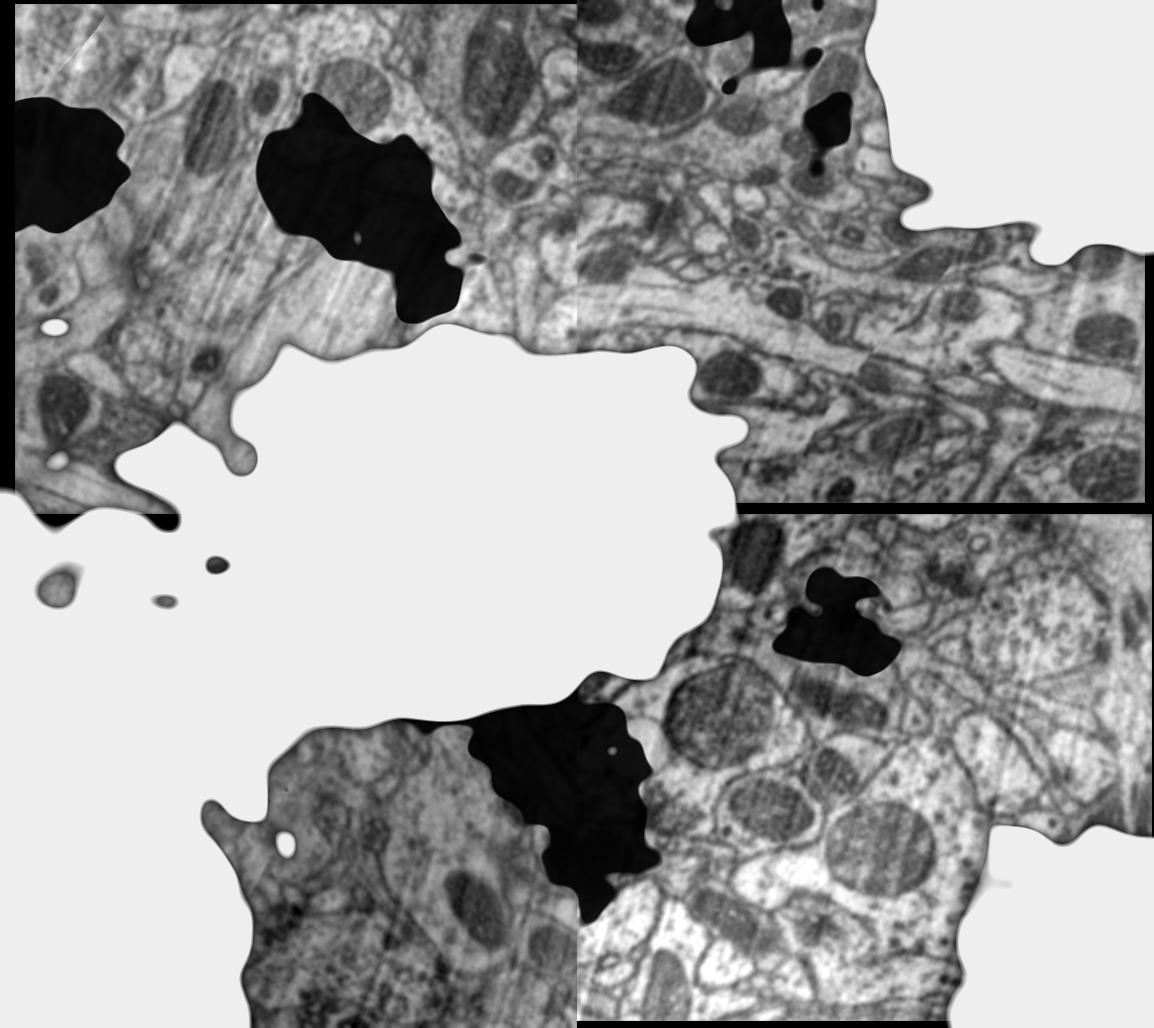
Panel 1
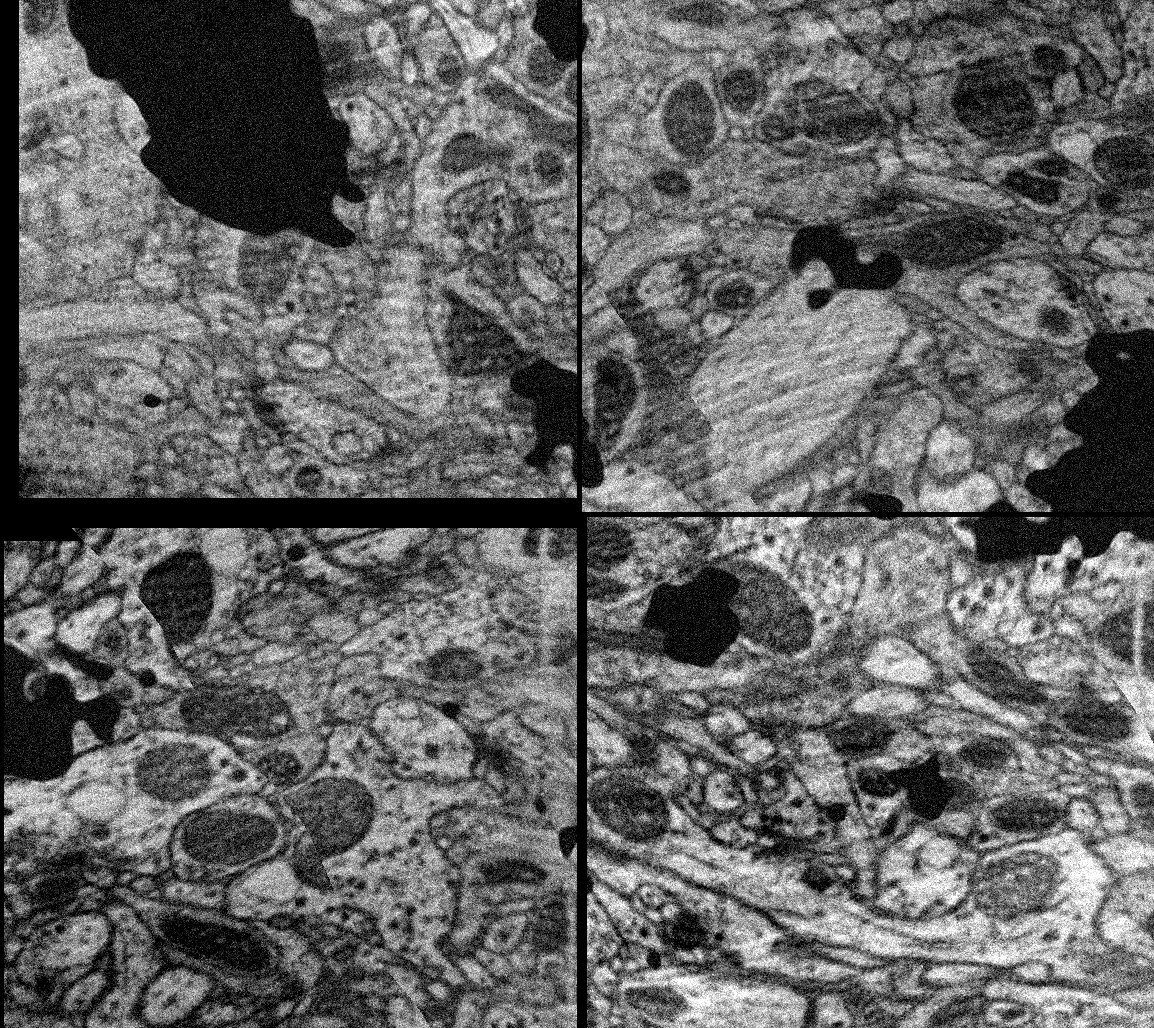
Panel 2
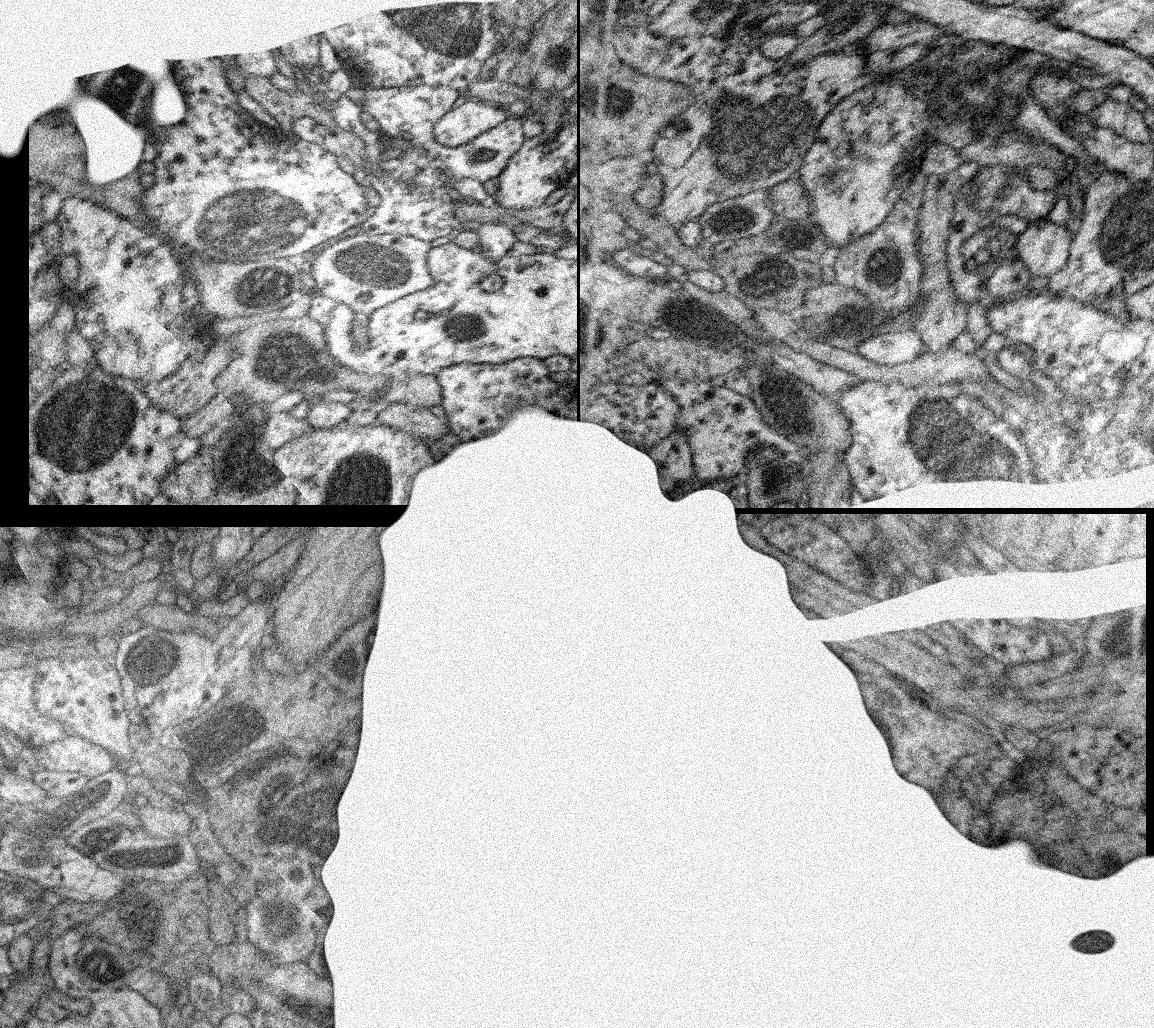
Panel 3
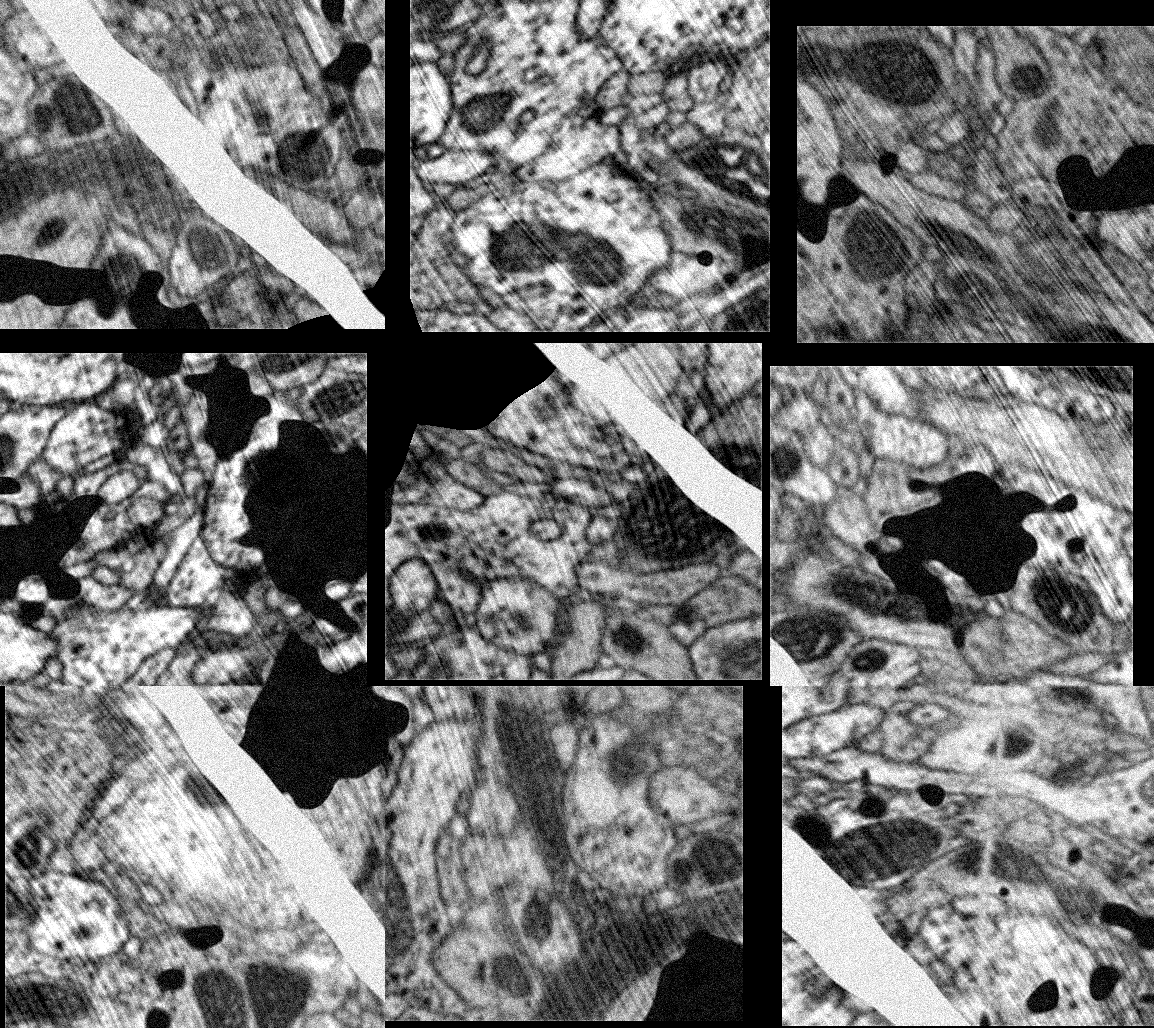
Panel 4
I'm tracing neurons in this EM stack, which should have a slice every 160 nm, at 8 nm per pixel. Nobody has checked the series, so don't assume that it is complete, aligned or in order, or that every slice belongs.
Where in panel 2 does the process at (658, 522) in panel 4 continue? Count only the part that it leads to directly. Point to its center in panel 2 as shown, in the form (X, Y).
(282, 617)

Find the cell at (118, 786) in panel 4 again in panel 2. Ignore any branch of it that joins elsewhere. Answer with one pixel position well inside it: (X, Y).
(507, 932)

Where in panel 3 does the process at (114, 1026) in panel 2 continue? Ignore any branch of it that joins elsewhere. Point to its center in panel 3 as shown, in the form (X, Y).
(496, 237)

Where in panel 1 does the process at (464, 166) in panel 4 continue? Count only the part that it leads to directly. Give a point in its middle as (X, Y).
(724, 964)

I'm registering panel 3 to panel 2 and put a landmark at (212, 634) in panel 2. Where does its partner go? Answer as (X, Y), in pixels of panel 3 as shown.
(321, 454)

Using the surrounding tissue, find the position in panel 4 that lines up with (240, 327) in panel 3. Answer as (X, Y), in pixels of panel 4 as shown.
(650, 602)

